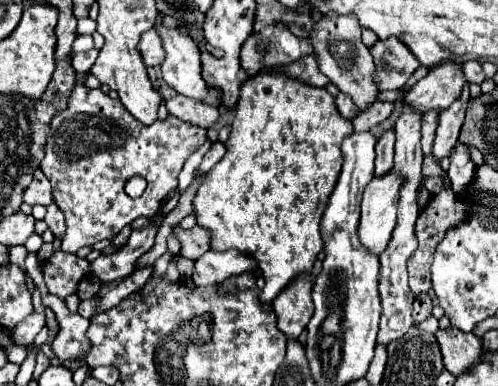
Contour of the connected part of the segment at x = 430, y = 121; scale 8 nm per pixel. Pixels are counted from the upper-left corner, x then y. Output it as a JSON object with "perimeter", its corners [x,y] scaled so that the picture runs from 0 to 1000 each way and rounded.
{"perimeter":[[[859,285],[851,290],[851,306],[847,306],[847,389],[851,399],[863,399],[863,378],[871,368],[871,347],[876,347],[876,332],[880,332],[880,285]]]}

